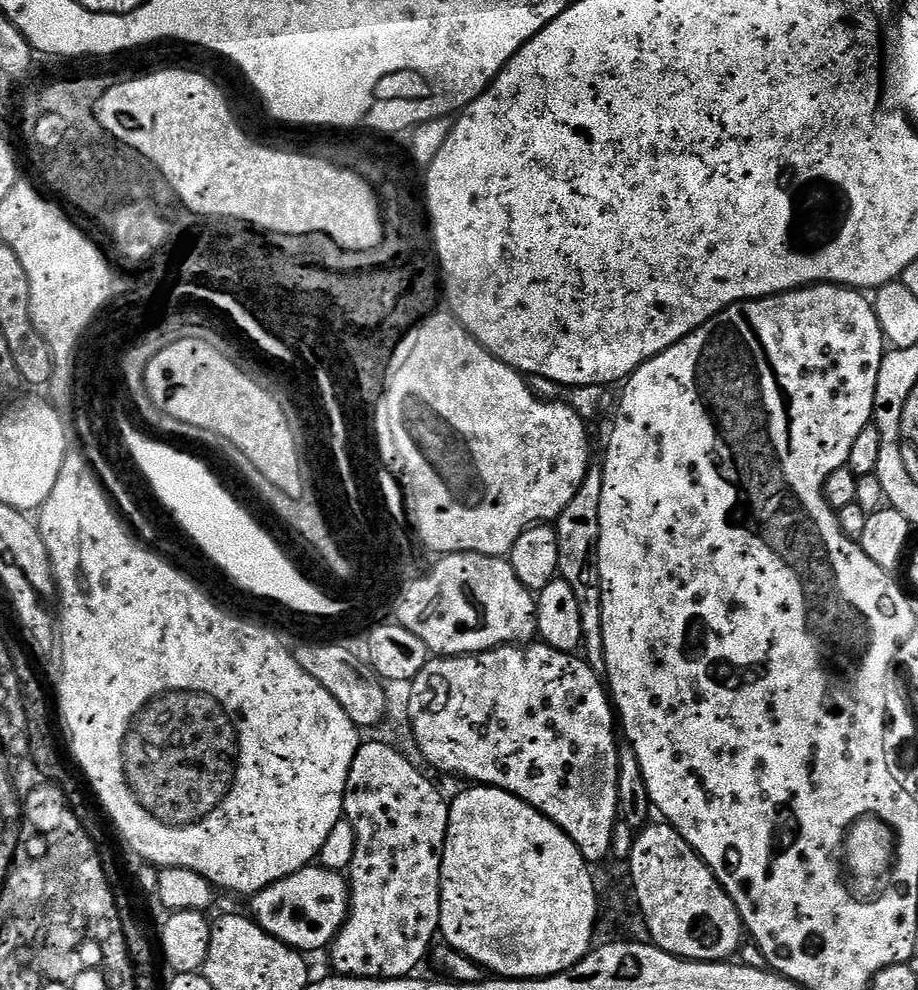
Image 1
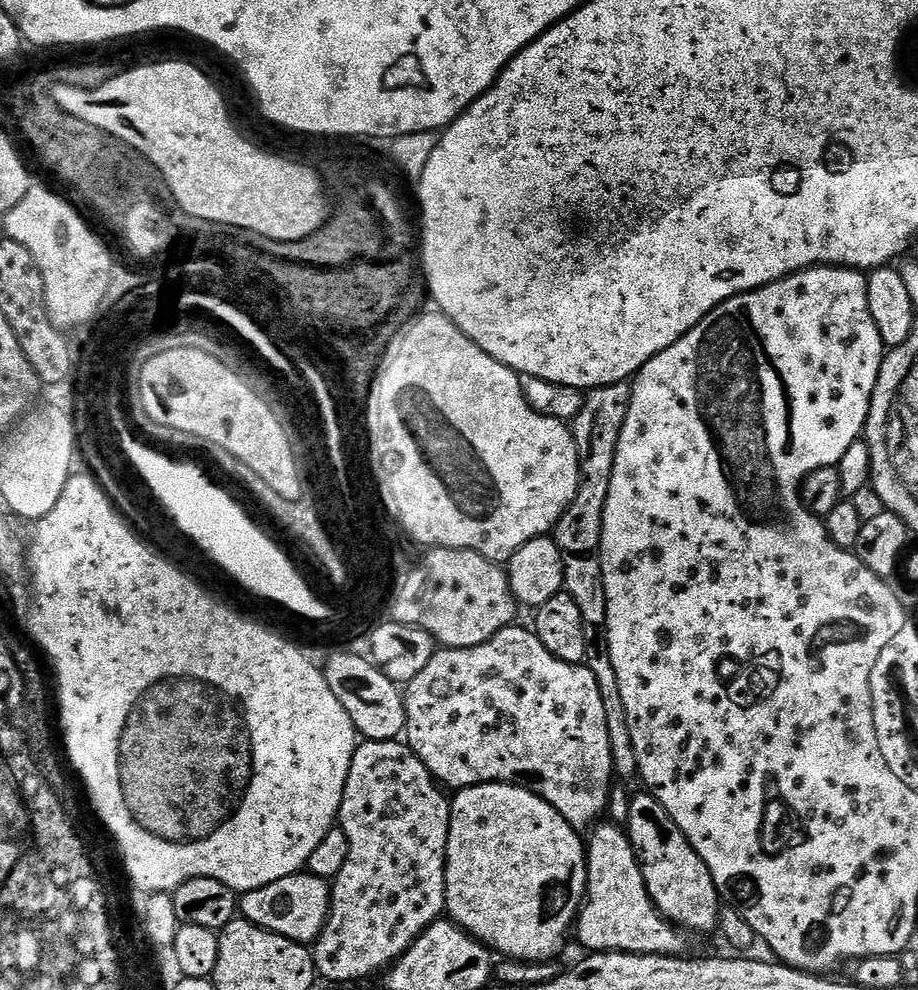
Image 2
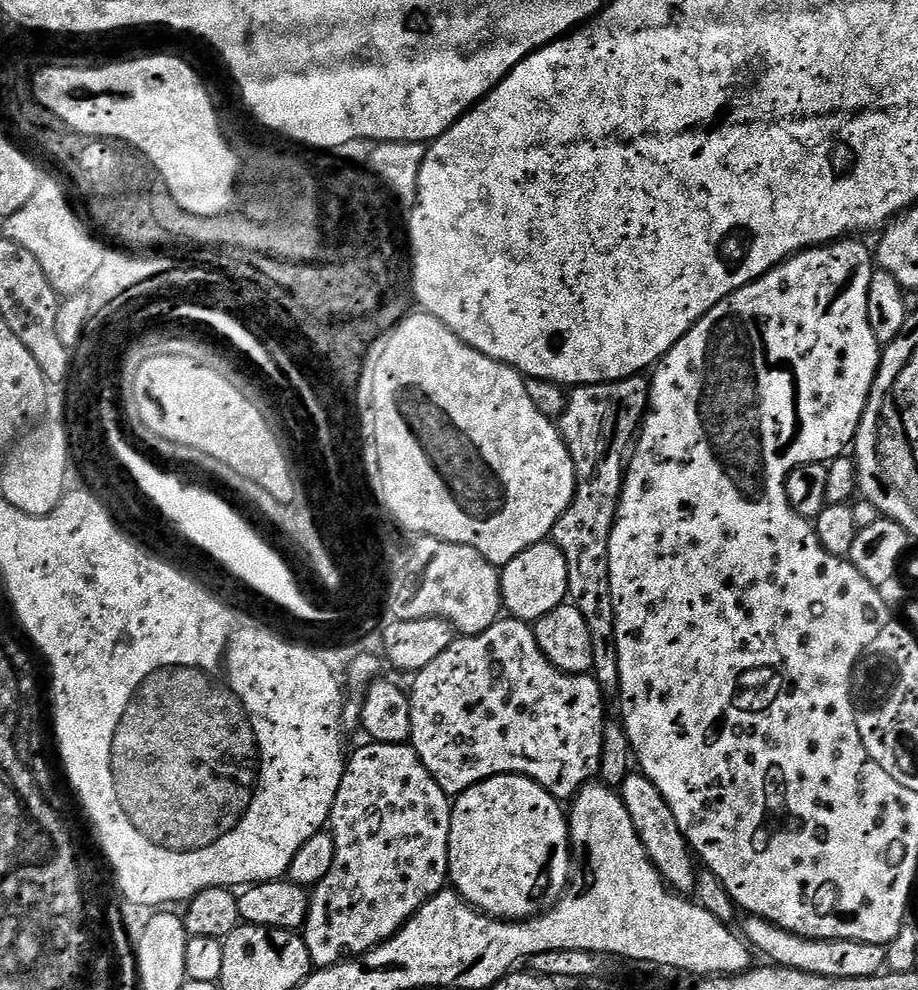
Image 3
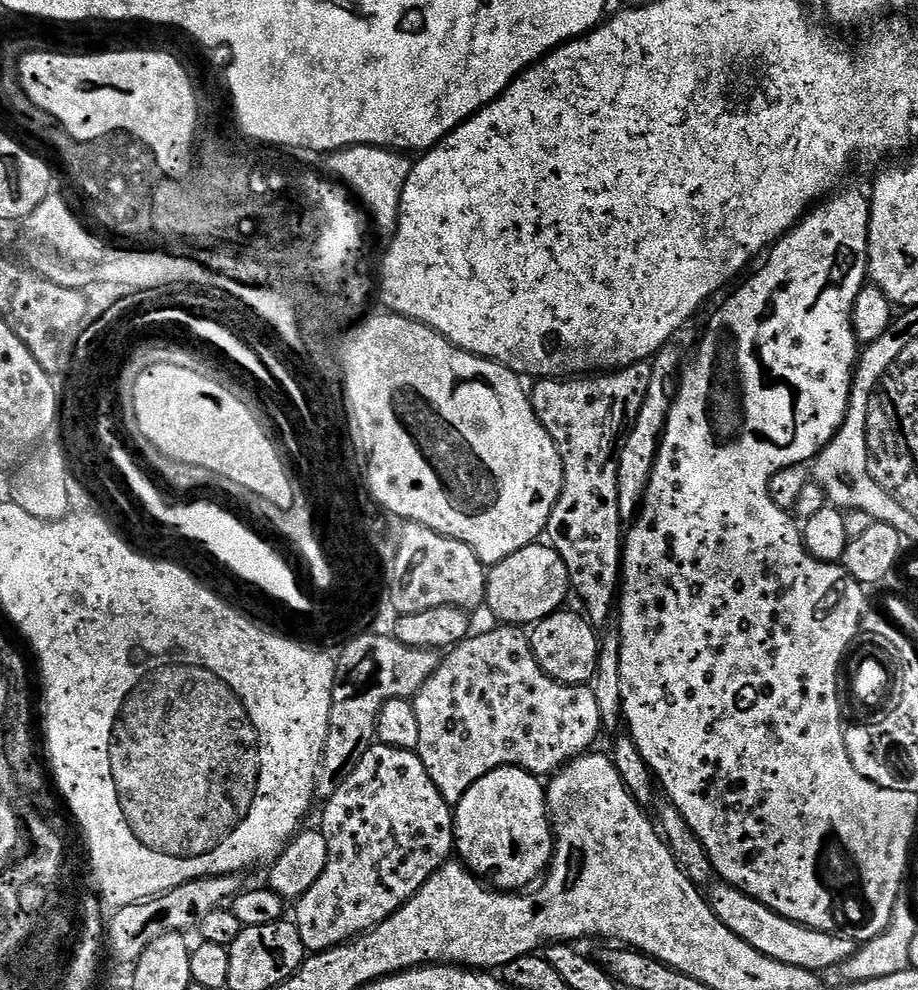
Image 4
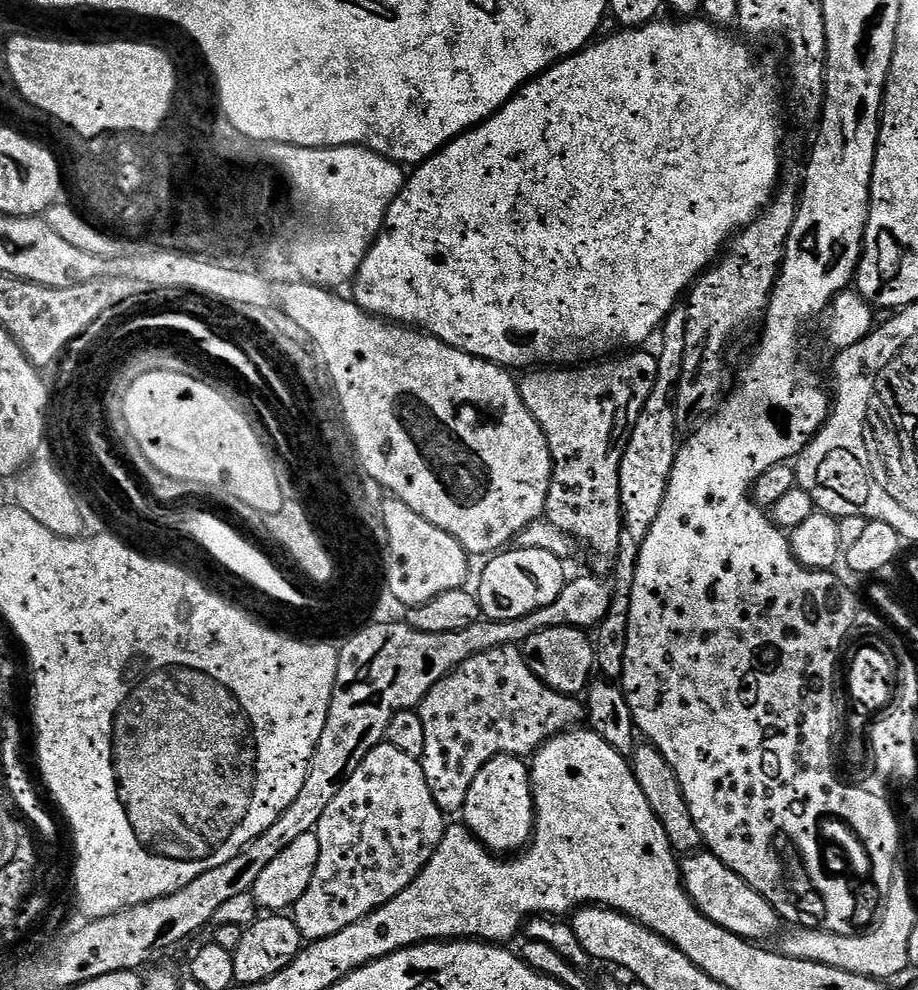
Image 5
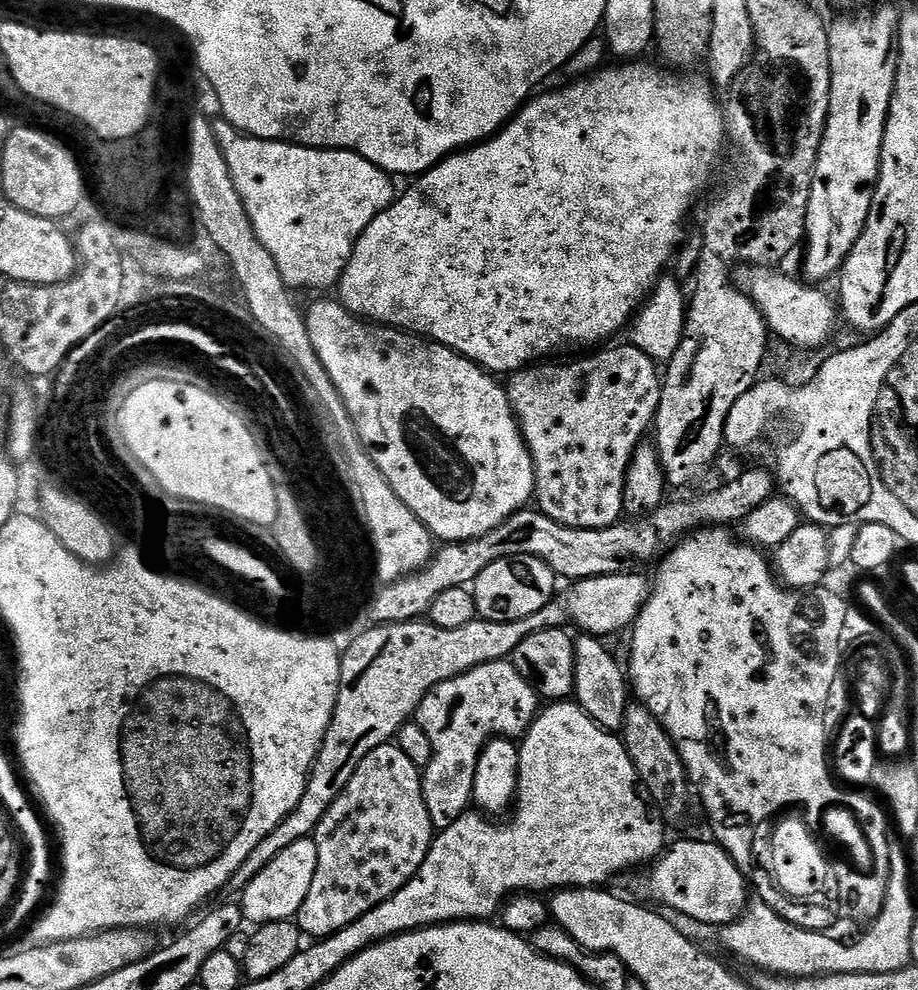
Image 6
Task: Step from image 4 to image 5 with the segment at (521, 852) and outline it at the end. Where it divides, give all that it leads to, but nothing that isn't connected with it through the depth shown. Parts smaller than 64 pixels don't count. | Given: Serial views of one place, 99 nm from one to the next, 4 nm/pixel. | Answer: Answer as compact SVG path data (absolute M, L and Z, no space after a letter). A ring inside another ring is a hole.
M495 756L486 762L466 794L462 820L493 854L516 854L527 848L536 827L529 765L519 756Z

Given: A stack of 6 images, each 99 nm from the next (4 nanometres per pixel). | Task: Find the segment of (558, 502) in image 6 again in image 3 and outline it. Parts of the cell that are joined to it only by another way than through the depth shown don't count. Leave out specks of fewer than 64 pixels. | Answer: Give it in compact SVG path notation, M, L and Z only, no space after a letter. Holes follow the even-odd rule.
M647 375L628 376L624 380L611 380L605 384L581 384L567 393L567 404L564 413L558 419L560 437L566 442L566 450L570 450L570 458L576 471L576 493L570 506L558 518L552 527L551 543L562 550L562 558L566 558L566 574L568 575L568 600L586 618L586 626L590 629L590 642L594 645L594 666L591 675L595 676L605 697L616 698L620 695L620 671L618 670L618 646L616 645L616 619L614 618L614 602L610 594L610 534L616 521L616 511L620 505L620 491L624 485L624 469L626 457L634 444L634 437L643 421L648 408Z

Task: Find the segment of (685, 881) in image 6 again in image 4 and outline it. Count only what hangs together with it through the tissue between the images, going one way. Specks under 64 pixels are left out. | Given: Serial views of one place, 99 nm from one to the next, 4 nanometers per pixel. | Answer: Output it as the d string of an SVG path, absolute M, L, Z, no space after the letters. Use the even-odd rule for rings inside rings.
M713 883L706 898L715 916L728 930L733 930L734 934L742 938L744 942L750 943L750 946L753 946L759 953L766 954L775 961L798 966L799 969L808 969L817 974L823 973L822 970L828 970L835 965L836 967L843 965L853 956L858 947L857 941L845 936L816 931L794 923L792 920L784 919L754 897L738 891L731 884Z

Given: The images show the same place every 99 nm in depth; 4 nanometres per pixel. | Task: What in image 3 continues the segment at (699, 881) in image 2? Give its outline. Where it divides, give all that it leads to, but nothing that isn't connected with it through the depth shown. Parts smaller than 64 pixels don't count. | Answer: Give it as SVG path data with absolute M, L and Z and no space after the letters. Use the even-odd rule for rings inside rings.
M633 770L624 779L618 791L630 814L630 822L634 822L634 830L638 830L638 838L642 838L642 846L650 862L654 862L660 877L674 891L681 894L692 894L696 886L698 864L682 830L678 830L678 822L674 819L674 813L670 811L670 806L666 806L666 798L662 798L658 786L654 786L654 782L650 782L650 778L646 778L643 772Z

